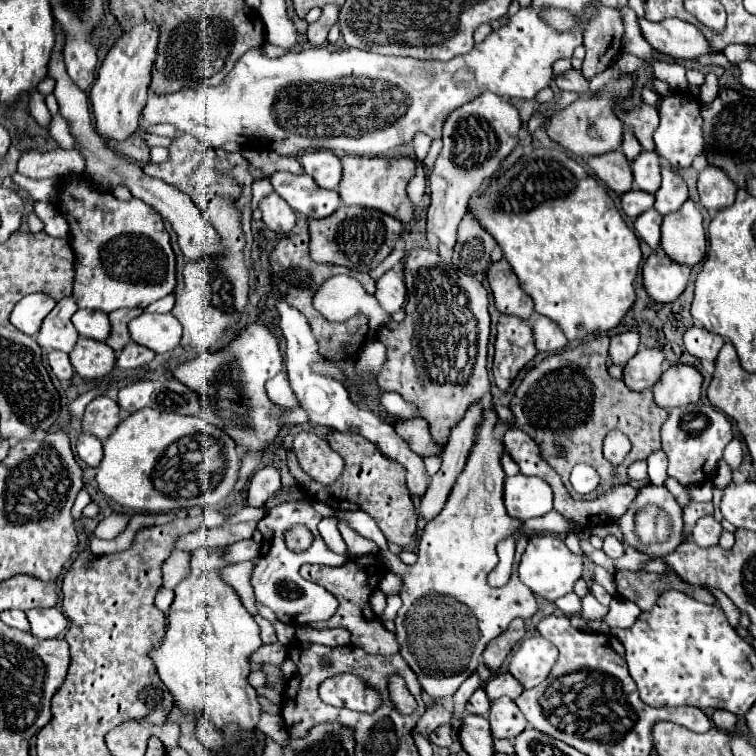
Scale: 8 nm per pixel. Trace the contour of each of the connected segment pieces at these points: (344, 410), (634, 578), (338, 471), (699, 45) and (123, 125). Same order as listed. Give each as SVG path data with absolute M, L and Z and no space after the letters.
M278 301L278 313L280 313L280 327L286 339L286 371L288 371L288 381L290 387L300 403L300 407L308 413L310 423L314 425L324 425L330 429L338 429L338 431L356 431L360 435L364 435L366 439L370 439L374 445L378 445L378 449L392 461L400 463L406 469L406 485L410 495L424 495L428 489L428 475L426 475L426 467L422 461L422 455L414 453L408 443L396 433L394 423L390 421L382 421L378 415L374 415L370 409L358 407L348 391L344 389L344 385L340 385L336 379L330 377L320 377L316 373L310 371L310 363L312 361L320 361L322 355L318 353L318 345L316 339L310 331L310 325L306 321L306 317L292 309L290 305L286 305L284 301Z
M618 571L614 575L614 583L616 583L616 591L620 597L636 603L642 611L650 609L656 603L656 595L664 589L680 589L688 595L692 595L698 601L704 603L714 603L714 595L706 589L700 587L692 587L688 583L684 583L674 571L666 573L666 575L656 575L656 573L644 573L644 571Z
M298 433L292 443L302 471L316 483L332 485L344 473L342 457L316 433Z
M638 19L642 37L658 53L668 53L670 57L696 59L708 53L708 43L702 33L680 19L664 19L660 23L650 23L648 19Z
M144 23L134 27L130 33L124 33L102 61L96 75L98 79L94 81L90 91L90 101L96 119L96 131L104 139L126 141L138 131L142 107L146 105L148 99L150 69L156 59L156 43L158 43L156 27Z

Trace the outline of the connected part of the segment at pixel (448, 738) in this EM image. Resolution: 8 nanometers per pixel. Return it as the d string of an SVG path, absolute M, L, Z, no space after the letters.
M442 725L436 731L430 733L430 741L438 747L450 747L452 745L452 727L450 725Z

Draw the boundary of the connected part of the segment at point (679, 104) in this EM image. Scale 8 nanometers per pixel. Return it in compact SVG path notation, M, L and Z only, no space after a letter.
M684 93L666 95L660 101L660 125L654 133L656 153L670 163L674 169L686 169L692 161L704 155L704 133L702 133L702 115L700 115L700 101L692 99Z

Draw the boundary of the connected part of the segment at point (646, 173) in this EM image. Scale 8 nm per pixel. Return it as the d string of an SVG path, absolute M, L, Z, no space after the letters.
M642 151L632 161L632 173L638 189L646 193L656 193L660 187L660 157L656 153Z

